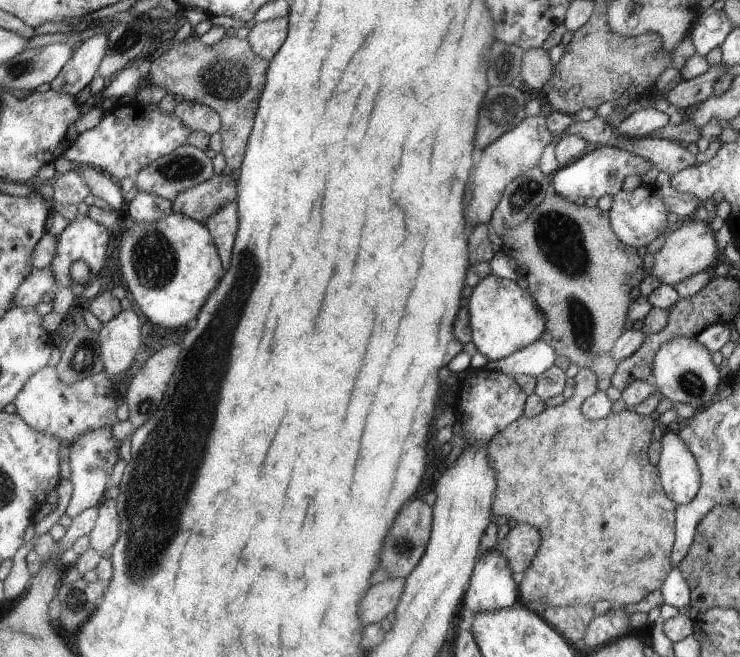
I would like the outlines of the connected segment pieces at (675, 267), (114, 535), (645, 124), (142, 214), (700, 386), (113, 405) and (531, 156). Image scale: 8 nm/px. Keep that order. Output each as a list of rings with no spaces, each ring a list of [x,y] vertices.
[[[694,217],[688,218],[682,226],[675,227],[673,232],[668,234],[664,246],[652,255],[654,260],[648,276],[654,276],[661,281],[661,284],[669,286],[674,286],[687,280],[690,276],[695,276],[698,272],[714,266],[714,260],[718,262],[718,258],[720,258],[710,221],[701,222],[695,220]]]
[[[105,499],[98,507],[98,519],[94,529],[89,533],[92,550],[98,554],[114,547],[120,538],[119,514],[116,499]]]
[[[654,107],[642,108],[619,123],[616,132],[628,138],[643,138],[668,124],[668,113],[658,112]]]
[[[138,190],[136,196],[127,202],[127,205],[130,216],[135,222],[142,222],[142,224],[158,222],[174,211],[172,201],[142,190]]]
[[[678,336],[656,352],[650,381],[660,390],[662,397],[673,402],[688,404],[690,407],[700,410],[710,405],[710,400],[718,394],[722,376],[706,345],[695,338]]]
[[[56,367],[42,368],[26,383],[23,391],[13,401],[16,413],[31,425],[32,428],[56,436],[62,444],[72,444],[80,436],[98,430],[98,428],[111,428],[116,422],[118,402],[116,392],[112,388],[112,380],[103,372],[88,376],[76,384],[62,384]]]
[[[544,114],[525,119],[519,127],[500,136],[495,143],[482,150],[480,162],[476,164],[476,172],[472,172],[472,200],[468,204],[468,222],[470,224],[488,224],[499,207],[500,200],[508,184],[512,183],[528,168],[537,166],[542,156],[542,150],[552,143],[554,135],[547,128],[547,117]]]

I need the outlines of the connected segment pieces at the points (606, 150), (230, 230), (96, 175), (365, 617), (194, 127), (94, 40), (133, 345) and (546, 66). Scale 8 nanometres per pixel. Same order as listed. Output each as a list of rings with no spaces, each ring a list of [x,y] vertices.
[[[604,146],[578,158],[574,164],[560,166],[552,174],[552,189],[553,193],[560,194],[571,202],[575,202],[577,198],[594,197],[599,199],[604,195],[614,197],[619,195],[628,184],[639,184],[651,167],[652,162],[642,156],[617,147]]]
[[[236,201],[230,202],[220,208],[215,215],[206,219],[204,224],[214,237],[216,248],[223,264],[230,264],[230,254],[232,254],[232,244],[236,238],[238,230],[238,209]]]
[[[87,165],[79,168],[78,171],[80,176],[83,176],[84,182],[88,184],[88,188],[90,188],[89,194],[104,200],[118,213],[125,202],[124,193],[120,188],[119,182],[115,182],[106,173]]]
[[[389,578],[372,586],[364,598],[360,600],[360,620],[366,627],[372,623],[380,623],[394,612],[402,592],[404,592],[404,578]]]
[[[180,102],[176,106],[175,114],[183,120],[188,130],[204,132],[213,135],[222,130],[222,120],[218,113],[206,104],[198,102]]]
[[[96,34],[74,47],[74,54],[60,70],[59,77],[49,83],[51,90],[74,96],[84,90],[97,75],[107,48],[111,44],[112,36]]]
[[[132,308],[121,310],[99,332],[98,346],[104,371],[112,376],[126,372],[142,348],[142,322]]]
[[[542,48],[524,49],[520,80],[527,90],[540,90],[552,78],[552,62],[548,51]]]

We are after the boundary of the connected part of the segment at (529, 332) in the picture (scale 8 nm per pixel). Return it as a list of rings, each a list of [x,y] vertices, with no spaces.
[[[493,273],[478,282],[470,296],[470,327],[472,342],[489,362],[501,362],[506,356],[519,352],[520,348],[536,342],[547,328],[544,313],[530,292],[512,280]]]

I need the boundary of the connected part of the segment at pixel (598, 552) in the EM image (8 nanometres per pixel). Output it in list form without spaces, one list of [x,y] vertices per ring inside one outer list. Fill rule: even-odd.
[[[580,368],[578,374],[574,377],[576,390],[571,398],[556,406],[547,407],[544,412],[532,418],[521,417],[513,424],[508,424],[504,431],[497,434],[490,440],[488,448],[488,460],[490,466],[496,472],[496,491],[492,500],[492,514],[496,516],[506,516],[508,519],[516,520],[517,523],[526,523],[536,526],[540,532],[539,551],[536,552],[535,560],[524,570],[522,582],[520,582],[520,600],[521,603],[532,612],[538,612],[540,616],[547,611],[549,607],[566,607],[572,604],[592,604],[598,601],[608,601],[613,607],[625,607],[629,604],[636,604],[644,600],[648,594],[654,590],[660,589],[667,580],[672,566],[670,566],[670,550],[674,543],[674,510],[676,504],[668,498],[667,492],[664,492],[662,481],[660,480],[657,466],[652,464],[648,456],[648,448],[652,444],[652,432],[656,428],[656,422],[650,416],[644,416],[633,410],[627,409],[619,414],[611,414],[601,420],[586,420],[580,412],[580,404],[576,404],[576,398],[582,398],[586,394],[586,382],[599,382],[596,374],[588,368]]]

